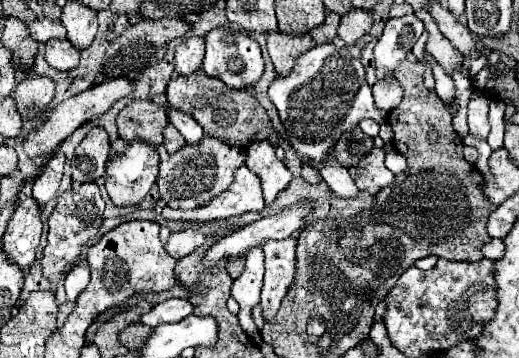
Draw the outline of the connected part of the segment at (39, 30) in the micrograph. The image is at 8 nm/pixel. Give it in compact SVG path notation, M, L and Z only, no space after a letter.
M49 18L45 20L35 20L29 24L29 32L31 32L31 38L35 42L49 42L49 40L65 40L65 28L61 22L53 22Z

